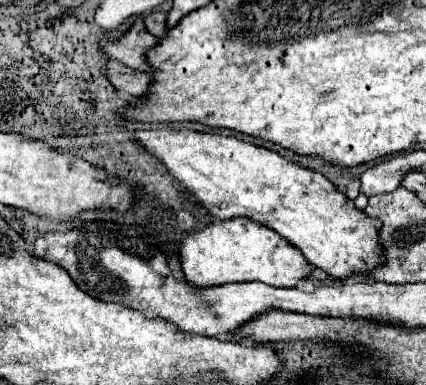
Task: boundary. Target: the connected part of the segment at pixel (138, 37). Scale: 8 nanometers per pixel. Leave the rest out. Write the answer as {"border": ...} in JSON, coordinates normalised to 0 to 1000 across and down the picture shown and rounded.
{"border":[[[322,49],[312,60],[312,70],[270,112],[251,112],[242,117],[242,127],[275,158],[284,158],[289,169],[303,169],[312,179],[326,179],[326,184],[340,184],[340,190],[354,190],[364,184],[340,153],[345,153],[345,138],[350,127],[369,122],[369,96],[350,91],[340,81],[340,65],[331,49]]]}

